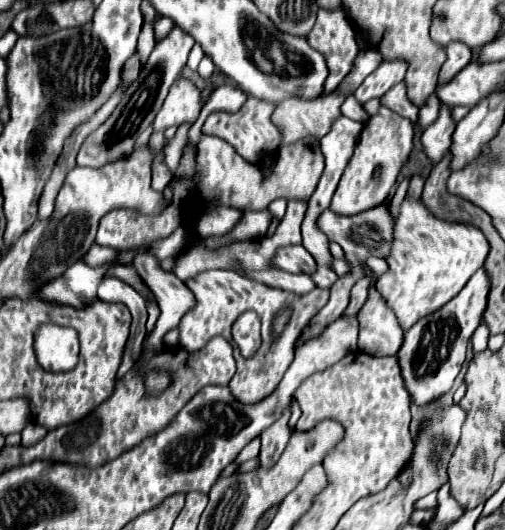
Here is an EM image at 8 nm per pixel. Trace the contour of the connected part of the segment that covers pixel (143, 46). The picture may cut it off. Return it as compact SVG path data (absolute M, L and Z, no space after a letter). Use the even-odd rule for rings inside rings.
M156 17L151 22L144 22L142 29L140 31L138 42L137 42L137 52L140 56L141 62L145 65L147 57L151 54L155 47L155 34L154 34L154 24L157 21Z

